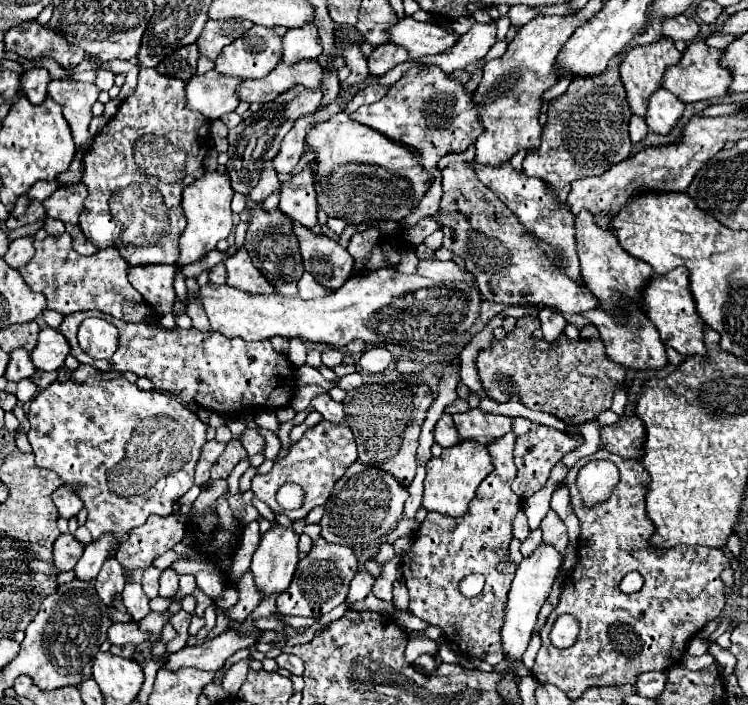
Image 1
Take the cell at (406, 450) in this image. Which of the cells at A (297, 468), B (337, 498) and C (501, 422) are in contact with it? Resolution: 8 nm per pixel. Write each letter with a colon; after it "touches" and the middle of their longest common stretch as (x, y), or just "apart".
A: touches (354, 438)
B: touches (383, 470)
C: apart

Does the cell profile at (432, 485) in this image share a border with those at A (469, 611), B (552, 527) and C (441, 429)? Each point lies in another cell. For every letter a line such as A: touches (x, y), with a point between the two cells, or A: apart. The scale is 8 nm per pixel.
A: touches (475, 491)
B: apart
C: touches (453, 445)

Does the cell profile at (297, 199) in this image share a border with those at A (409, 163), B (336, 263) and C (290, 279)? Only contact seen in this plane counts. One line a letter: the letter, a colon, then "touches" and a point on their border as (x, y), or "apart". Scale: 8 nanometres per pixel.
A: touches (315, 184)
B: touches (301, 223)
C: touches (284, 213)

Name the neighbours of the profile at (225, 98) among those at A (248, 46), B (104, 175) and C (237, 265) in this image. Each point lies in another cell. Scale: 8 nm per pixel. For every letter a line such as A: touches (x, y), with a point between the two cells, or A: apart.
A: touches (227, 74)
B: touches (190, 108)
C: apart

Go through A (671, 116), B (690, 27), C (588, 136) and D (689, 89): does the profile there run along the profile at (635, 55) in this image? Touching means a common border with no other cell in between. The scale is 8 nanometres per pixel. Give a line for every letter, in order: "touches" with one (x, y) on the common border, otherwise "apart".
A: touches (648, 98)
B: touches (669, 36)
C: touches (625, 90)
D: touches (668, 66)

